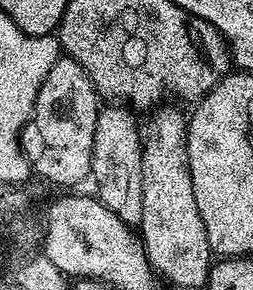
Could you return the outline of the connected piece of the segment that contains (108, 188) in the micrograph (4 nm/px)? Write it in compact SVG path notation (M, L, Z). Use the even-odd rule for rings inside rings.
M106 104L98 111L96 120L96 136L92 148L92 164L90 165L90 178L98 191L98 201L105 204L112 213L120 216L124 224L131 228L141 227L144 216L144 172L142 171L142 147L144 145L143 131L138 131L138 122L135 111L122 104Z

